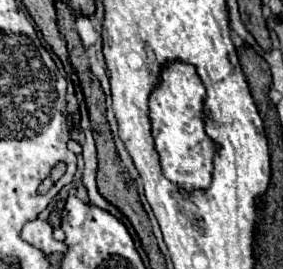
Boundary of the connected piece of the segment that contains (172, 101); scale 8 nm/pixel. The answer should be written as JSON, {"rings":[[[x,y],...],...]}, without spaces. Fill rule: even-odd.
{"rings":[[[179,61],[163,63],[161,81],[149,95],[151,135],[155,139],[155,151],[159,155],[161,171],[183,193],[207,189],[211,185],[213,157],[217,147],[215,141],[205,133],[205,99],[207,91],[195,71],[195,65]]]}

